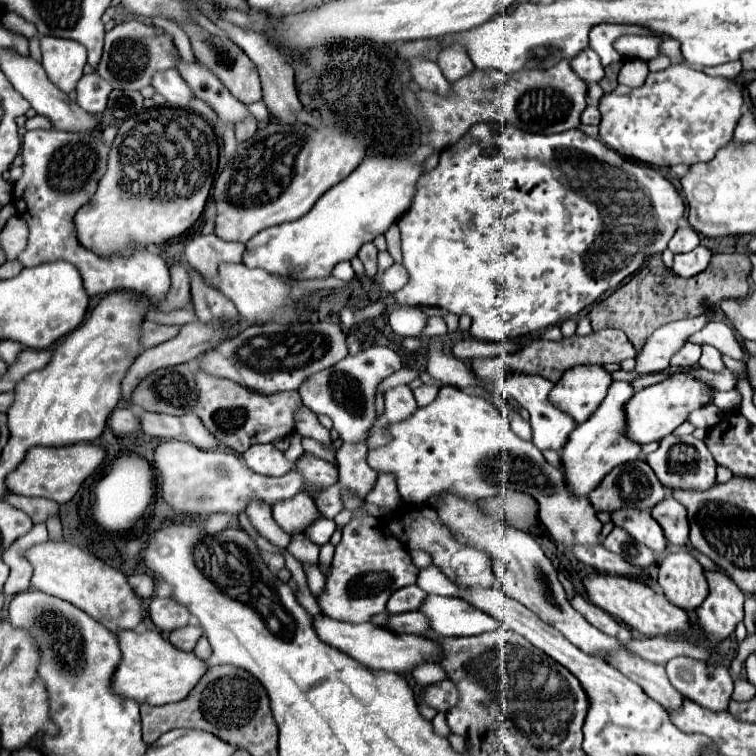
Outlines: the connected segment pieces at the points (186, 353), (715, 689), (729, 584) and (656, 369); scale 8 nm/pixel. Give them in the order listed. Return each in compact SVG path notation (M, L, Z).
M187 323L187 325L181 325L181 331L177 337L161 343L161 345L155 345L151 349L145 349L135 361L133 365L127 369L123 381L121 381L121 401L127 401L131 397L131 393L135 391L137 383L141 383L141 379L145 379L149 373L161 369L161 367L175 367L175 365L181 365L181 363L187 363L191 359L197 359L199 353L203 351L209 351L211 347L215 347L217 341L225 339L227 335L231 335L229 331L225 331L225 327L221 327L221 331L215 331L217 327L205 327L203 323Z
M675 657L667 663L671 685L709 711L723 711L733 693L733 679L723 665L709 665L691 657Z
M705 571L709 595L697 609L697 621L713 643L729 637L743 619L743 591L723 571Z
M703 313L703 315L697 315L697 317L687 317L687 319L681 319L681 321L675 321L675 323L669 323L669 325L663 325L659 327L645 343L643 351L637 355L637 367L633 373L627 373L627 371L617 371L617 373L611 373L611 377L615 381L633 381L641 375L647 375L647 373L661 373L669 367L669 359L687 343L687 339L701 331L707 323L711 321L711 315L709 313Z

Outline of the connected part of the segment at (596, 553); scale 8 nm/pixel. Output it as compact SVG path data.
M603 545L599 547L577 547L573 555L583 561L585 565L603 571L603 573L615 573L615 575L631 575L631 577L641 577L643 569L625 561L621 555L615 555L607 551Z

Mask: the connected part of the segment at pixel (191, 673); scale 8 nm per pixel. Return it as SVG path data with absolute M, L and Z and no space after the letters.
M117 631L115 633L121 647L121 661L111 677L111 689L115 695L125 699L137 699L137 703L167 705L181 701L189 695L197 679L207 671L205 661L197 659L193 653L179 651L159 631Z

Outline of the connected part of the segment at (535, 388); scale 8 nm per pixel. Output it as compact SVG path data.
M505 375L499 383L499 389L503 395L511 397L517 401L519 407L527 409L529 415L531 415L531 427L533 427L533 443L543 451L543 449L555 449L555 451L561 451L563 449L563 443L567 441L569 433L575 429L575 421L557 411L549 401L547 401L547 395L549 391L553 389L553 383L541 375Z

